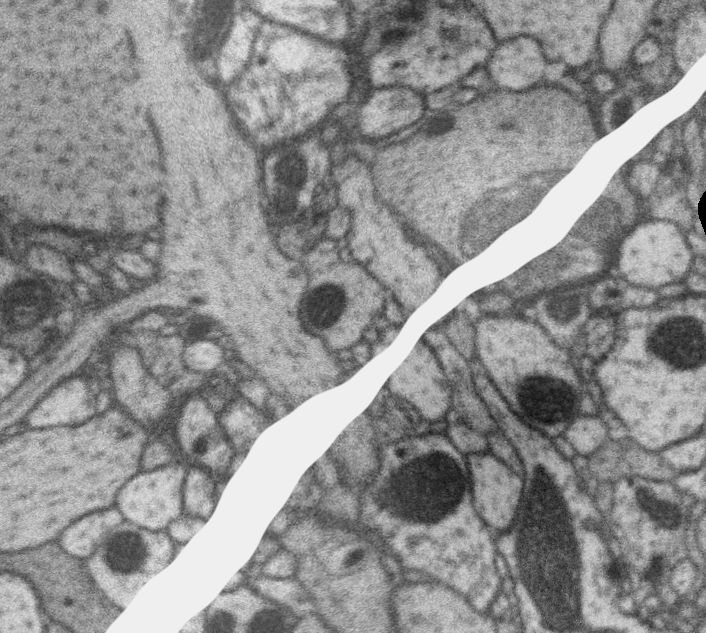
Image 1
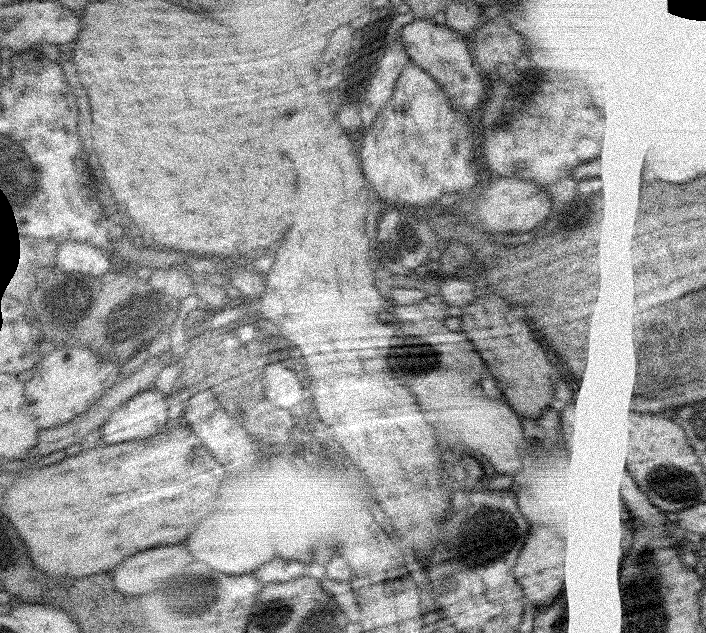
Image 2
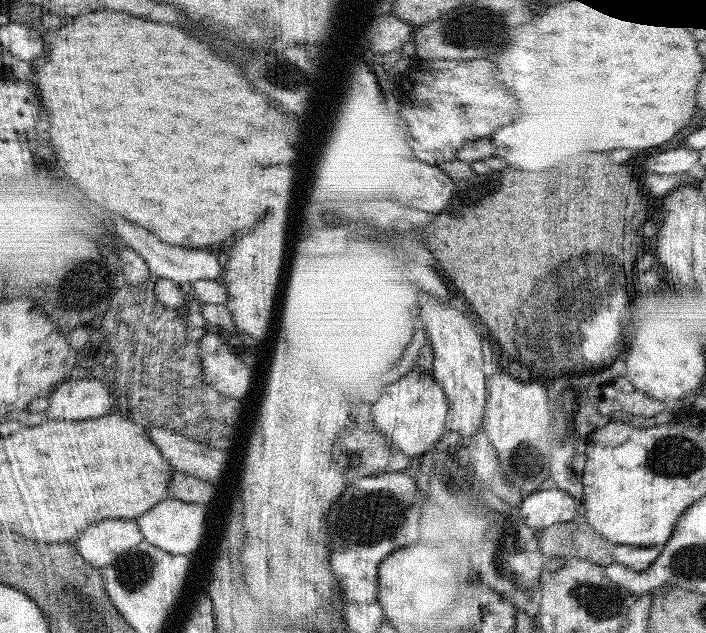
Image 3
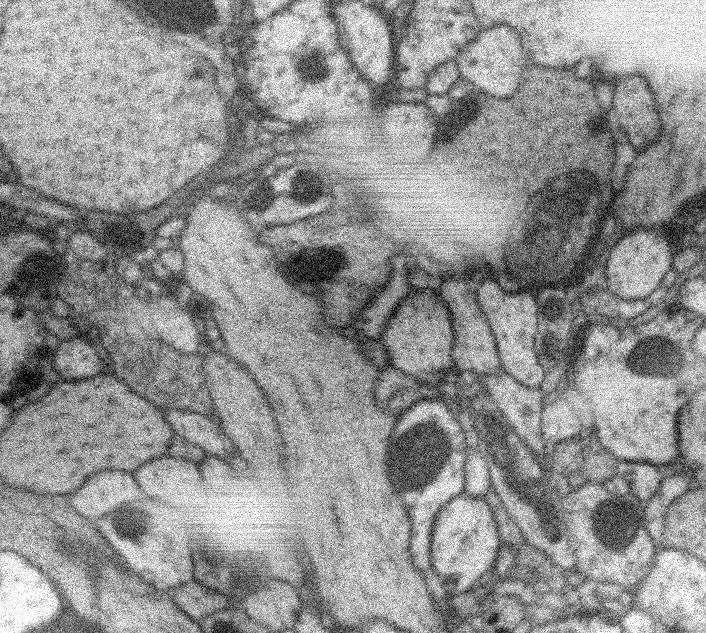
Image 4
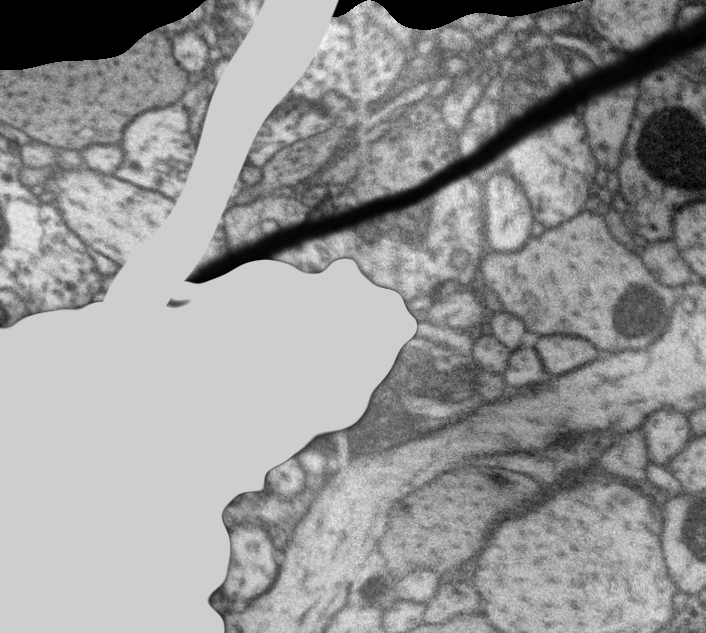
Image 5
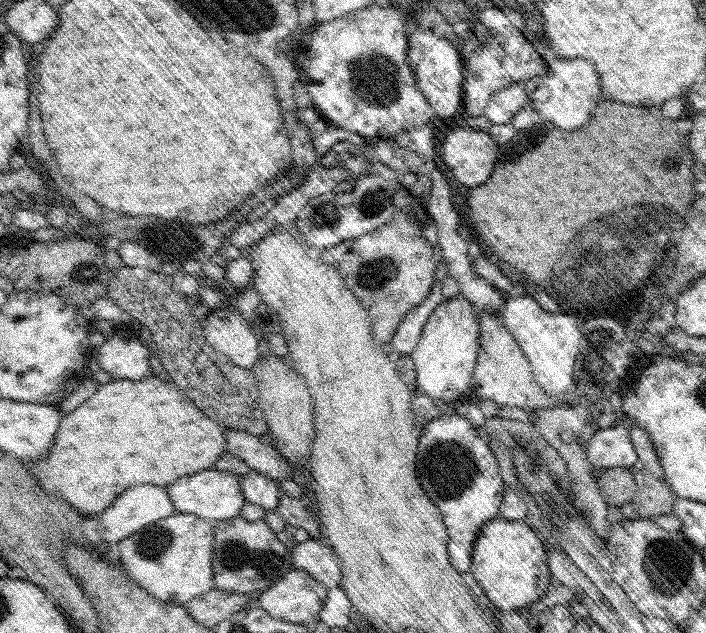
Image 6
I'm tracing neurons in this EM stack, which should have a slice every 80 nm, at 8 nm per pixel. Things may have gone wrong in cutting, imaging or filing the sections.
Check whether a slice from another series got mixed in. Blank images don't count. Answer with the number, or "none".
5

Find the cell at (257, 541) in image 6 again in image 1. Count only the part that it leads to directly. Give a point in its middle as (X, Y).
(244, 631)

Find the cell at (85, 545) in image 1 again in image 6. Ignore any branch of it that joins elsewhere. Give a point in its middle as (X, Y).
(133, 510)

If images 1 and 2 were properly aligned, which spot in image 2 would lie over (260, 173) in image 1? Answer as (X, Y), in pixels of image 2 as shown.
(373, 216)

